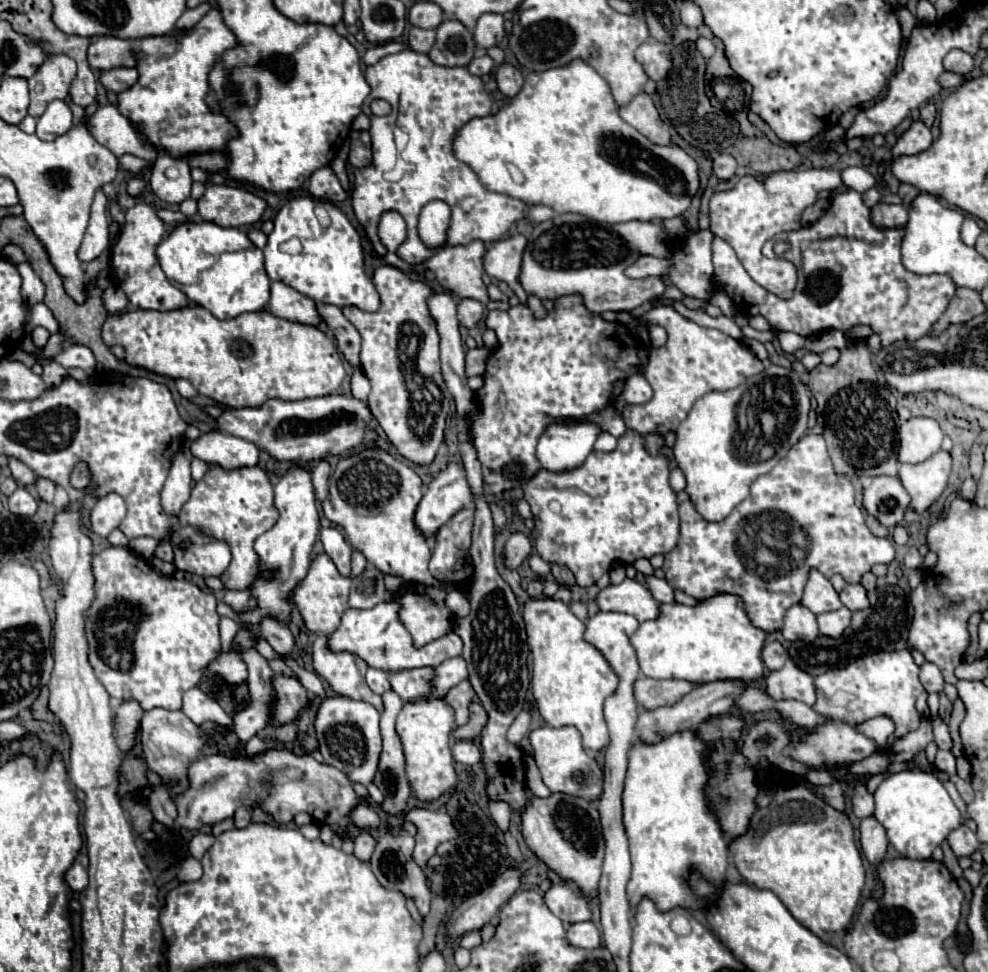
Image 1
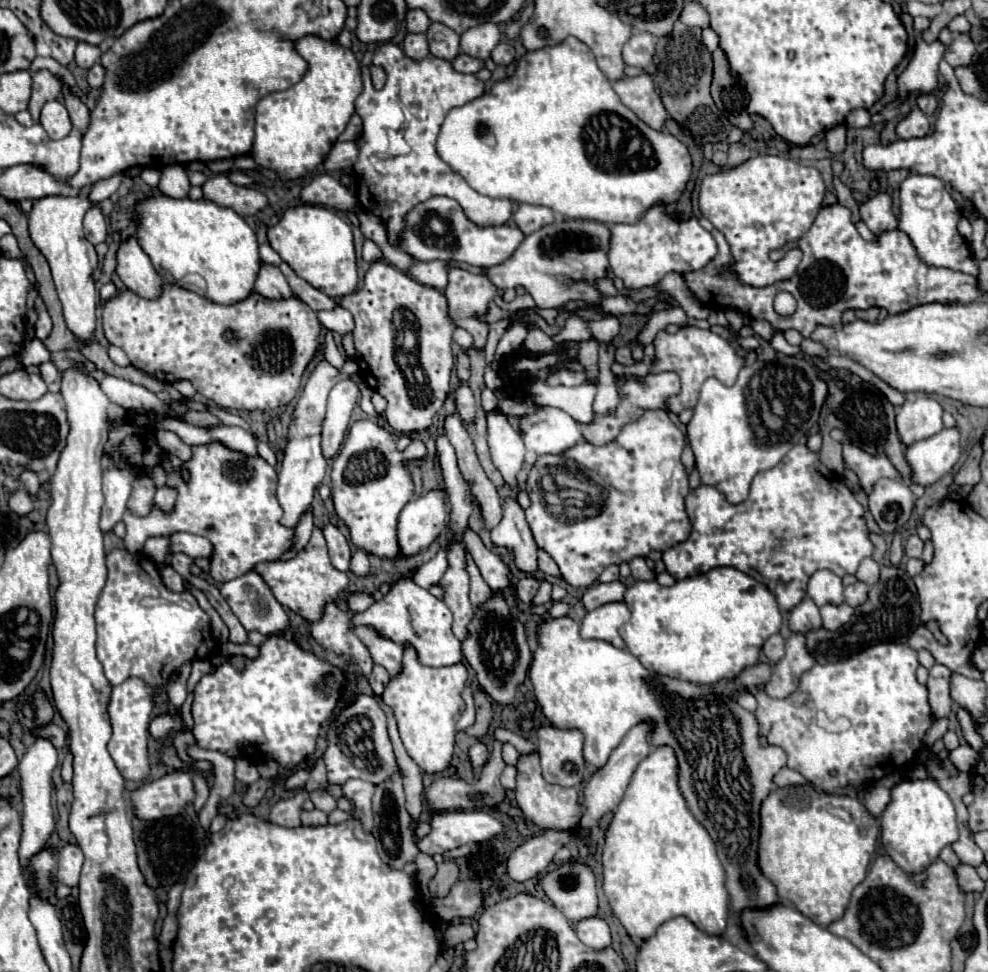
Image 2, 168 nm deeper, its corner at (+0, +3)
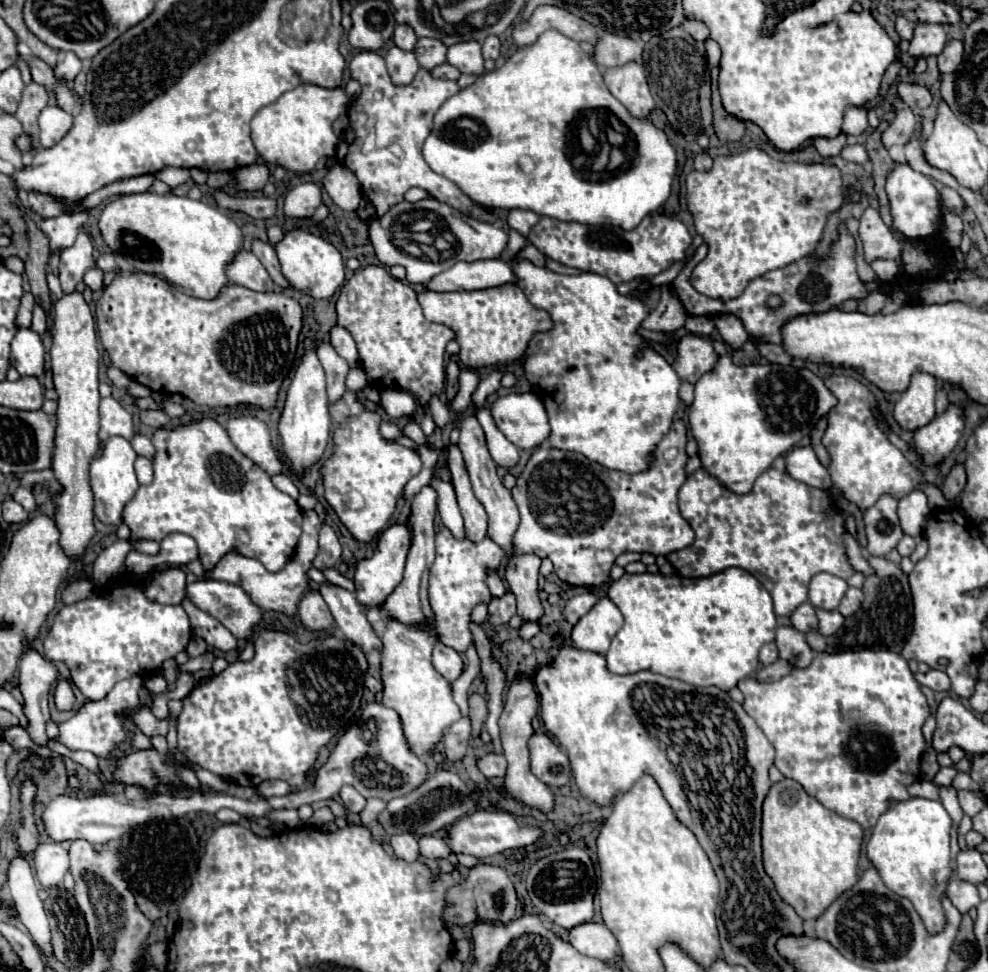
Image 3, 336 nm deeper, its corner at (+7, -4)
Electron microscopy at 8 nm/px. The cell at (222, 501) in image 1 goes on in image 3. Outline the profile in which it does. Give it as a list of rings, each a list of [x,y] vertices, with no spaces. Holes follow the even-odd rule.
[[[204,417],[176,429],[156,429],[152,443],[156,449],[152,461],[154,481],[146,487],[142,485],[136,493],[136,499],[124,507],[122,521],[130,527],[132,539],[160,541],[168,533],[186,533],[198,543],[204,569],[212,569],[230,549],[238,549],[242,555],[256,557],[270,573],[280,571],[292,559],[302,533],[302,509],[290,495],[274,487],[266,471],[262,471],[236,449],[226,429],[216,419]]]

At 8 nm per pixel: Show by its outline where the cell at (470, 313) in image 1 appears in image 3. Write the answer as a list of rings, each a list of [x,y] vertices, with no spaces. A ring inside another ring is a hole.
[[[382,265],[362,267],[342,285],[336,311],[338,325],[356,341],[360,365],[374,387],[404,389],[418,395],[424,405],[430,395],[442,393],[444,351],[456,333],[450,327],[432,323],[424,317],[410,285],[394,279]]]

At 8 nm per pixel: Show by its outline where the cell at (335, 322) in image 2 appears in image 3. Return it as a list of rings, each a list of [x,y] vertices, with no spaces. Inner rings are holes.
[[[336,325],[336,327],[332,327],[330,337],[332,337],[332,339],[330,339],[330,341],[332,341],[332,347],[338,351],[338,355],[344,357],[350,367],[360,367],[358,349],[356,349],[356,343],[354,343],[352,335],[350,335],[344,327]]]

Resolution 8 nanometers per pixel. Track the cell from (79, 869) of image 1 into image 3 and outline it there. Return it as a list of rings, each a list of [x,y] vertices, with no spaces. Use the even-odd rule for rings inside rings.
[[[40,843],[32,851],[32,867],[42,887],[56,887],[62,883],[70,867],[68,851],[60,843]]]

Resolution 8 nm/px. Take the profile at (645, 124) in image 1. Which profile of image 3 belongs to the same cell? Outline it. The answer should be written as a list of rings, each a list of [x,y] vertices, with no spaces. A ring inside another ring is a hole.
[[[630,61],[620,67],[610,67],[604,71],[604,83],[632,111],[636,117],[648,117],[654,109],[654,99],[648,89],[644,67],[636,61]]]

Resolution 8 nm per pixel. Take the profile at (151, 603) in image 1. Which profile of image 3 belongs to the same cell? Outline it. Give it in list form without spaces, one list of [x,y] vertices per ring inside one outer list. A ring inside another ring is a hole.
[[[124,583],[100,591],[94,599],[64,605],[44,639],[44,655],[66,663],[84,697],[100,701],[118,681],[142,671],[158,671],[166,659],[186,649],[190,639],[192,629],[182,607],[152,603],[144,599],[142,587]]]

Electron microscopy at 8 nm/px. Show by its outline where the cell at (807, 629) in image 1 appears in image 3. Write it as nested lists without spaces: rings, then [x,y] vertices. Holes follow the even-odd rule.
[[[806,601],[802,603],[792,615],[792,627],[796,627],[798,631],[802,633],[808,633],[808,631],[816,631],[818,629],[818,619],[816,619],[816,609]]]

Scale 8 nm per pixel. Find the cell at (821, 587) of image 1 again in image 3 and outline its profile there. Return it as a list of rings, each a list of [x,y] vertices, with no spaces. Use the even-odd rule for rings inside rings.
[[[818,573],[812,577],[810,581],[810,603],[814,607],[822,607],[822,609],[836,609],[840,599],[844,597],[848,589],[848,583],[836,575],[830,573]]]

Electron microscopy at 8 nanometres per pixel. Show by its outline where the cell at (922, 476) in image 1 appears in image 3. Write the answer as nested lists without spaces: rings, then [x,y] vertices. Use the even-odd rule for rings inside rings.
[[[950,403],[944,413],[936,415],[928,425],[914,433],[914,451],[924,459],[926,465],[940,463],[952,453],[964,431],[962,407]]]

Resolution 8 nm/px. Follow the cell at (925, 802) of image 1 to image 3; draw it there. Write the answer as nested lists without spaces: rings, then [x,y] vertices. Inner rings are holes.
[[[910,797],[908,801],[892,805],[878,817],[866,845],[866,855],[880,873],[884,885],[912,901],[930,935],[936,935],[946,927],[942,899],[946,897],[948,881],[954,875],[950,865],[950,829],[952,819],[940,801]]]

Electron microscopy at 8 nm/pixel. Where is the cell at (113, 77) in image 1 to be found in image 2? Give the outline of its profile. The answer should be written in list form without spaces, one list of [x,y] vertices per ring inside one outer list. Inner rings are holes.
[[[97,62],[97,64],[89,70],[87,80],[89,80],[89,86],[91,86],[91,88],[101,88],[103,82],[105,82],[105,68]]]

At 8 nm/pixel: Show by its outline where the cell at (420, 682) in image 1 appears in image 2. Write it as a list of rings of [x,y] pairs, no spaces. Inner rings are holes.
[[[355,628],[359,640],[369,648],[375,664],[387,668],[391,676],[401,674],[403,668],[403,648],[391,640],[383,640],[373,628]]]

